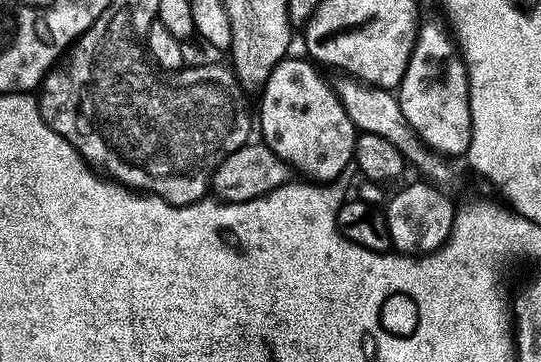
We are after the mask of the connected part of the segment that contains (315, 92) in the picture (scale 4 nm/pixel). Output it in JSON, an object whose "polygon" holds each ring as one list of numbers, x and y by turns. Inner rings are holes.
{"polygon":[[308,58,281,59,275,69,271,69,271,77,267,77,265,86,259,92,261,98,261,135,265,146,271,148,284,163,289,164,294,172,302,171,302,176,313,181,337,181,342,178,345,166,353,163,353,150,359,134,351,117,347,117,347,109,341,104,337,92,328,83]]}

